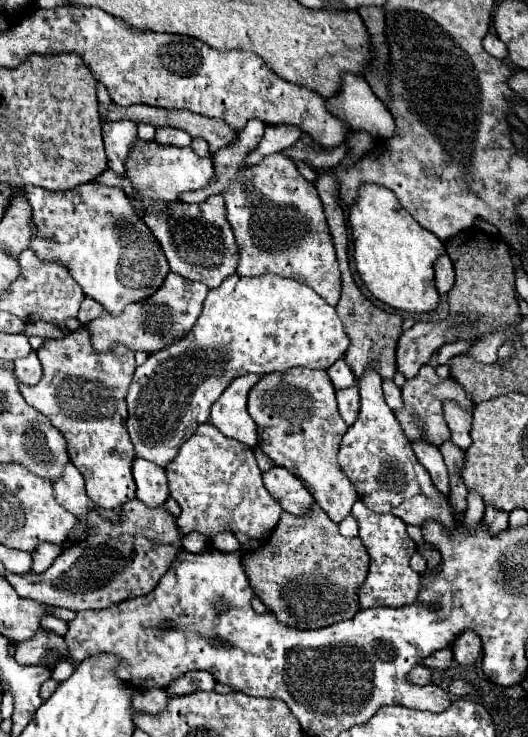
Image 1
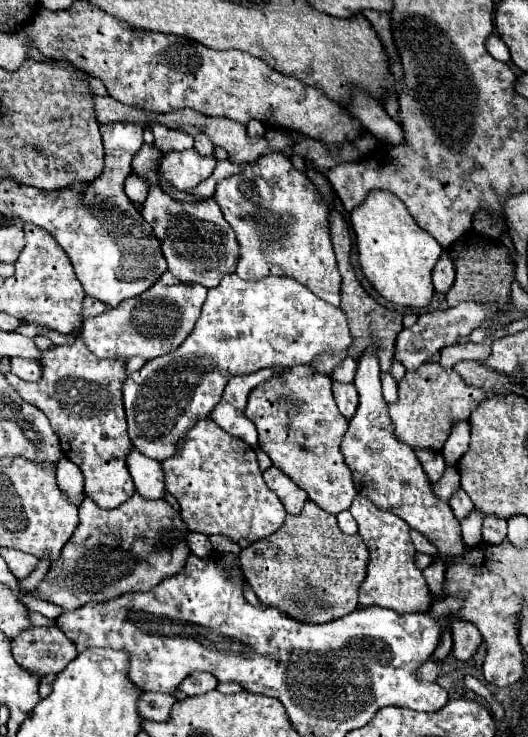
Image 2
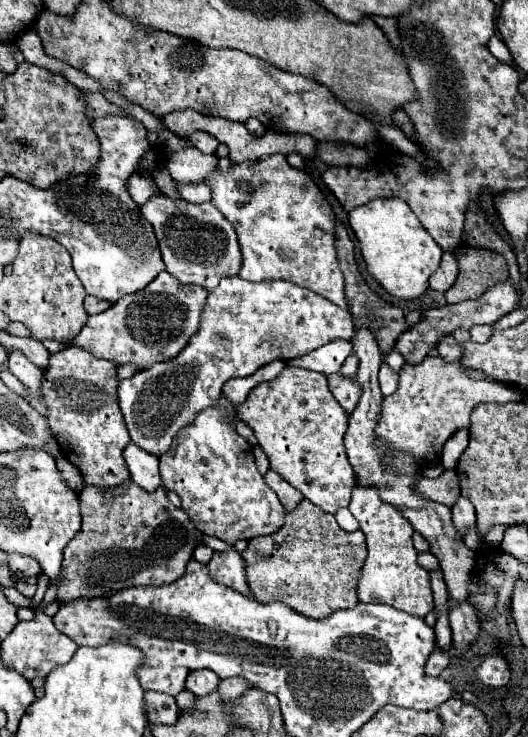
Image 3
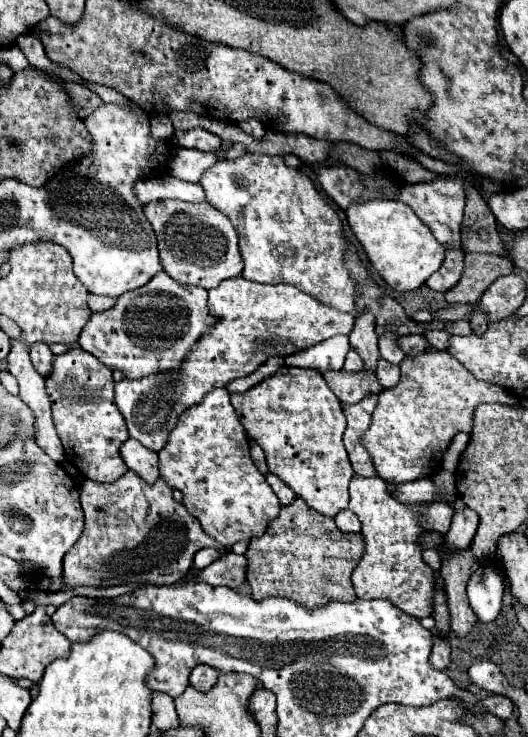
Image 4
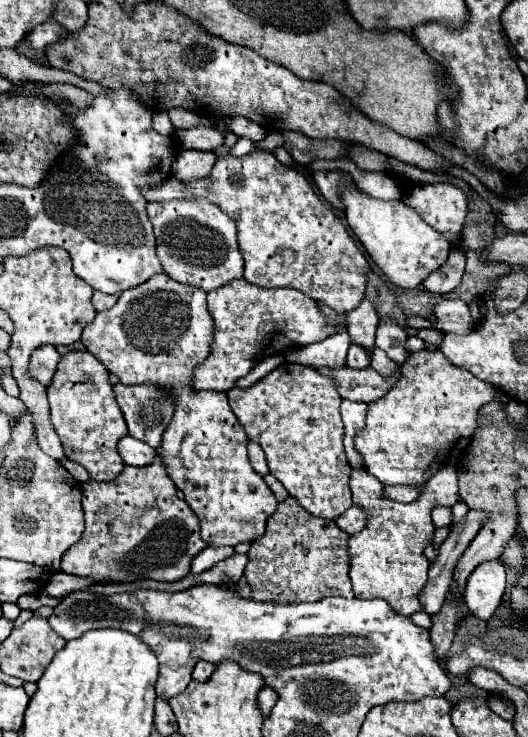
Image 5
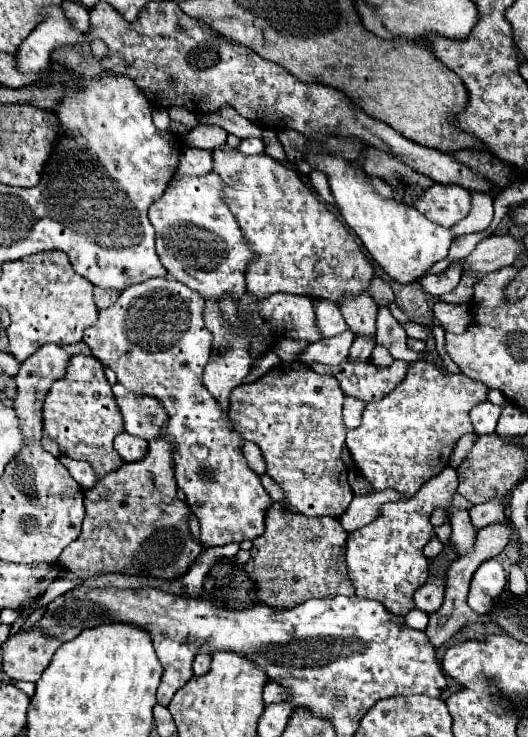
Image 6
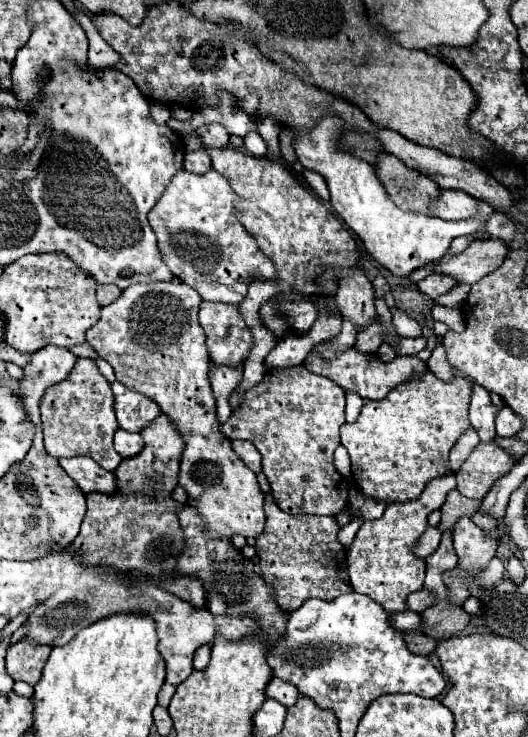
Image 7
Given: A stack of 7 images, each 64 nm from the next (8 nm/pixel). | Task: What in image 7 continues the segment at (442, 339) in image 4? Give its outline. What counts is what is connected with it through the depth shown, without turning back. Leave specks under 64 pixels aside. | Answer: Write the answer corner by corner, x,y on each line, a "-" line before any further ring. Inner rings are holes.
390,308
390,312
392,312
392,330
398,336
402,336
402,338
418,338
418,336
422,336
420,324
414,318
410,318
404,310

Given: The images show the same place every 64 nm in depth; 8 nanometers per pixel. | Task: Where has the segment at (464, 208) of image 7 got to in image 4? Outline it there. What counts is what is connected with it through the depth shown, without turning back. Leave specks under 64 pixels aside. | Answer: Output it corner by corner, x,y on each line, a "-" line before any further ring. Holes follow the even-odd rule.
448,178
448,180
434,180
434,182
420,182
420,184
406,184
398,190
398,200
408,204
418,218
432,230
440,244
446,248
460,248
460,224
464,212
464,180
462,178

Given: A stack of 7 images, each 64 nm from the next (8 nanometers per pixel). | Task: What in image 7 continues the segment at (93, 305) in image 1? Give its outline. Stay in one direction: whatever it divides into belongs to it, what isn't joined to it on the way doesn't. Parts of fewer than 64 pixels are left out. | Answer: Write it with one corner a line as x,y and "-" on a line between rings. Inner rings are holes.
104,284
104,286
98,286
96,288
96,292
98,292
98,302
102,304
102,306
106,306
106,304
112,304
120,294
122,294
122,290
120,288
116,288
116,286
110,286
110,284

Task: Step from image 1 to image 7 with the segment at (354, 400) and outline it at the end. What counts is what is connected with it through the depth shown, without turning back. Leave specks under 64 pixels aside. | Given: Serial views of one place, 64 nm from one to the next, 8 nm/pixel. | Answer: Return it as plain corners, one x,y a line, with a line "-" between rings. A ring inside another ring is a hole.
348,348
348,350
340,352
336,358
330,358
330,360
322,358
316,350
312,350
306,356
304,366
310,372
326,376
326,378
334,380
338,386
342,386
344,390
352,390
352,392
360,394
362,398
368,398
368,400
382,400
398,384
404,384
404,382
408,382
412,378
418,378
418,376
428,372
426,362
418,360
416,356
396,356
392,362
382,362
376,354
364,354
364,352
358,352
356,348

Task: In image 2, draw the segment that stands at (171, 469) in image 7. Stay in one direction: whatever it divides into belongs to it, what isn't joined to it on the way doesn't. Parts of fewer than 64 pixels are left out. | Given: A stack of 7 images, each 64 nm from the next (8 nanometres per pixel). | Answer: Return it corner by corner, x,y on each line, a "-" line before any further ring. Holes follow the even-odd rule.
134,492
134,496
118,508
104,510
90,496
84,496
84,502
80,504
80,526
60,554
64,572
58,572
56,564
56,572
44,576
36,588
36,596
72,610
78,608
78,604
112,600
124,592
150,590
184,568
186,558
190,556
186,544
188,536
190,530
180,512
164,498
146,500
142,494
-
212,536
210,542
212,542
212,548
214,548
216,552
234,552
234,554
240,552
240,546
238,546
236,542
224,540
222,536
-
116,546
134,556
116,556

